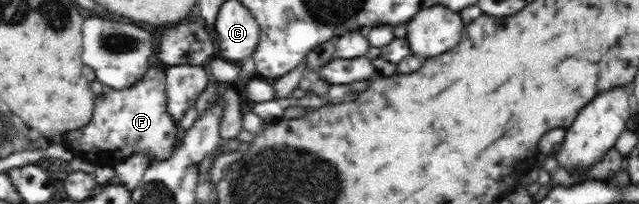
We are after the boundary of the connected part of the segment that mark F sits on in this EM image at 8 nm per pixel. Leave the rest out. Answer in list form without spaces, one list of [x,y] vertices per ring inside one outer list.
[[[150,67],[142,80],[122,90],[103,85],[97,79],[90,86],[95,94],[92,120],[85,127],[70,131],[63,137],[63,142],[75,158],[96,166],[114,167],[136,154],[151,152],[157,162],[173,154],[182,132],[167,114],[166,75],[163,71]]]

